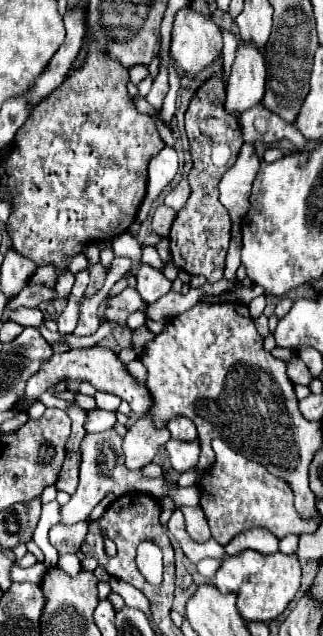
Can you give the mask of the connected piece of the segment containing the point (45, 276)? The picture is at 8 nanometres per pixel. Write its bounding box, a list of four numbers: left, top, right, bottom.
[27,265,57,287]

